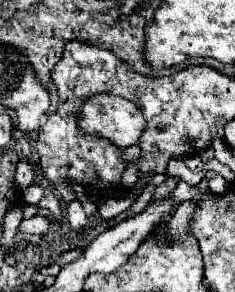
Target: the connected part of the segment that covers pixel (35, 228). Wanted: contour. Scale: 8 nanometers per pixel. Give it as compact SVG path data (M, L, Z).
M34 215L30 219L24 219L18 227L20 233L26 233L26 235L44 235L50 227L50 221L46 217L40 217L40 215Z

